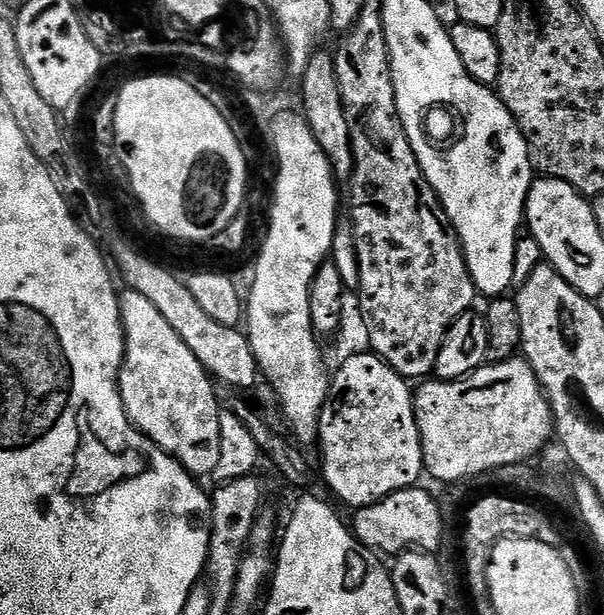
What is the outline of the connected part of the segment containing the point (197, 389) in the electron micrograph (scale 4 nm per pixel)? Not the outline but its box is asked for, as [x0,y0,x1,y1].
[118,289,220,476]

